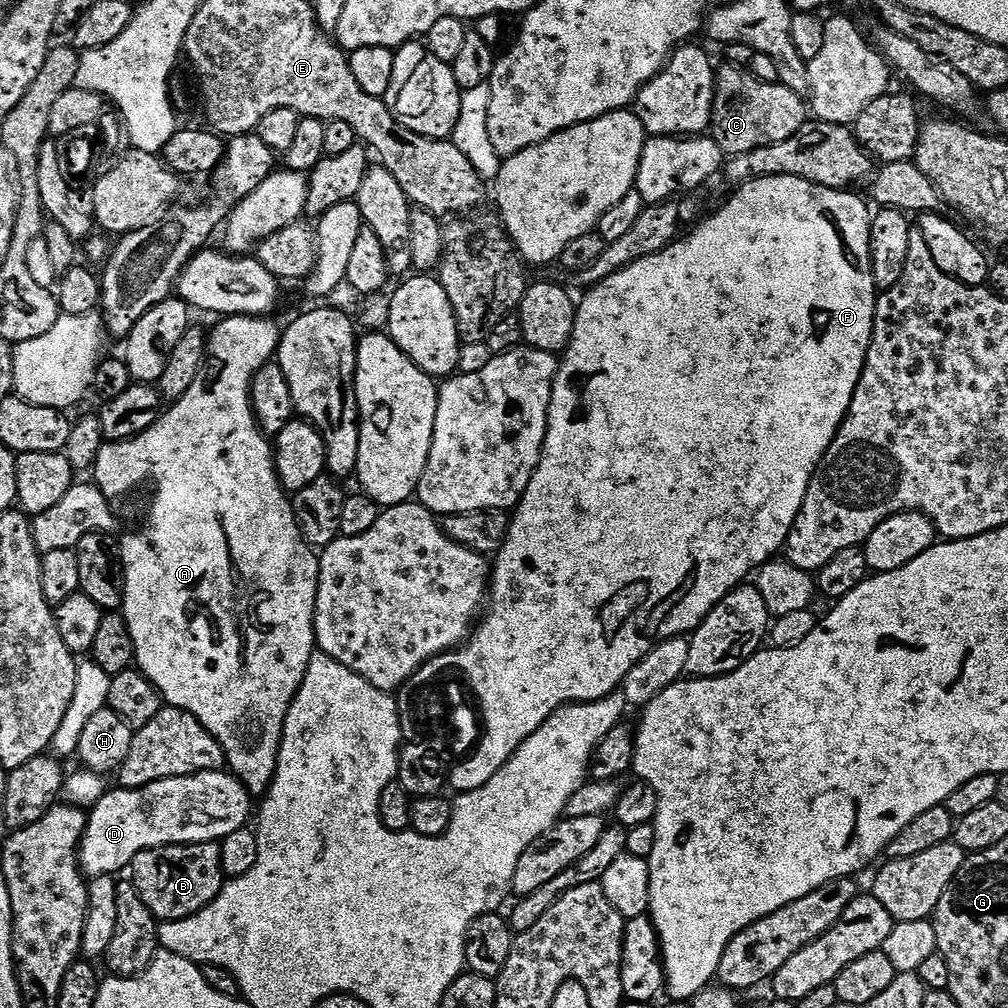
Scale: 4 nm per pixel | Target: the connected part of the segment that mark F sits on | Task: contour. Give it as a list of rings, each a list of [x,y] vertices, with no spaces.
[[[775,176],[774,178],[751,180],[749,184],[741,184],[739,188],[735,189],[731,193],[732,197],[708,221],[705,219],[703,222],[697,223],[687,235],[671,244],[669,248],[618,270],[618,274],[610,274],[610,278],[606,278],[601,284],[592,285],[581,295],[584,297],[579,297],[574,334],[570,338],[568,347],[559,357],[556,377],[552,383],[544,453],[540,455],[538,466],[522,494],[520,503],[511,513],[508,521],[508,537],[503,548],[496,553],[494,563],[491,565],[490,607],[483,613],[482,619],[475,625],[474,631],[460,647],[426,661],[396,694],[401,737],[407,744],[419,746],[428,752],[435,752],[438,757],[436,764],[439,764],[443,772],[443,780],[441,780],[443,793],[459,794],[486,786],[486,782],[490,782],[490,778],[494,778],[494,774],[498,774],[498,770],[502,770],[502,766],[514,755],[518,746],[522,746],[522,742],[526,742],[526,738],[530,738],[530,734],[534,734],[534,730],[538,730],[547,722],[550,714],[554,714],[559,708],[565,708],[568,704],[585,704],[595,700],[605,700],[610,693],[617,691],[623,685],[626,674],[630,674],[630,670],[634,670],[634,666],[638,666],[638,662],[642,662],[642,658],[646,658],[646,654],[650,654],[650,650],[654,650],[654,646],[658,646],[675,636],[687,637],[695,632],[696,627],[708,617],[710,610],[714,610],[714,606],[718,606],[718,602],[722,602],[722,598],[726,598],[726,594],[730,594],[735,588],[745,583],[753,573],[779,553],[776,552],[779,548],[781,551],[787,545],[790,530],[804,505],[812,475],[820,467],[820,462],[828,452],[828,447],[832,444],[836,431],[839,430],[840,423],[844,420],[844,415],[848,412],[850,402],[854,398],[854,390],[860,381],[860,375],[868,357],[868,347],[872,341],[872,327],[874,326],[874,314],[878,299],[878,289],[872,277],[872,255],[870,254],[870,230],[872,229],[873,213],[868,212],[869,201],[867,199],[864,201],[862,197],[855,196],[854,193],[855,191],[852,190],[811,184],[802,178],[794,178],[793,176]]]

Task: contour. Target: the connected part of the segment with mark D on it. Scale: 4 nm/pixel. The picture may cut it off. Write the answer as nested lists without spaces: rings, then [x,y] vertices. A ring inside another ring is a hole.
[[[231,771],[199,772],[193,776],[166,778],[150,782],[141,788],[113,787],[105,791],[97,804],[88,812],[88,825],[80,843],[80,866],[85,877],[116,876],[131,865],[132,859],[151,848],[164,848],[167,844],[211,844],[225,840],[234,830],[242,830],[254,816],[254,797],[242,786]]]

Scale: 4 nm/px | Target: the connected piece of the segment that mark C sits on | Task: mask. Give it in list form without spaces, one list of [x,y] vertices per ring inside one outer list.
[[[724,66],[724,69],[721,67],[717,71],[710,137],[720,147],[725,157],[746,154],[750,150],[758,150],[758,146],[774,146],[774,142],[786,142],[786,138],[794,138],[794,134],[802,130],[809,116],[810,108],[805,97],[799,92],[790,90],[785,84],[762,82],[744,66]]]

